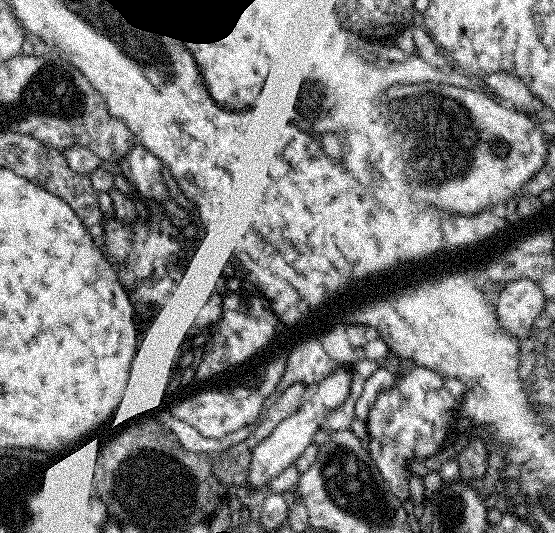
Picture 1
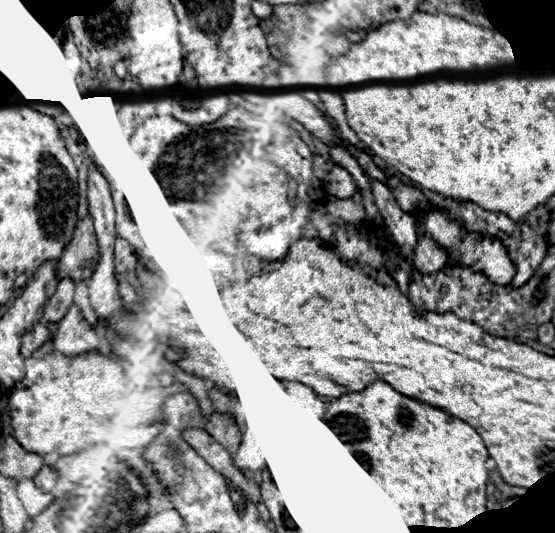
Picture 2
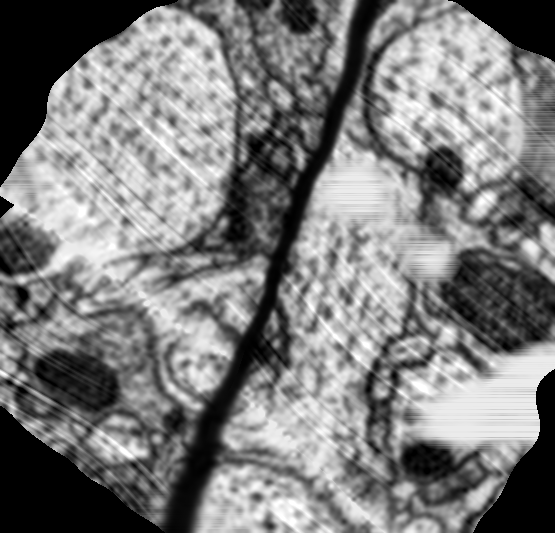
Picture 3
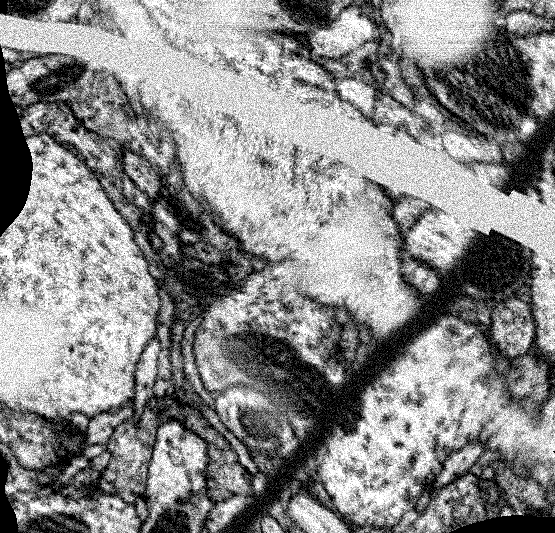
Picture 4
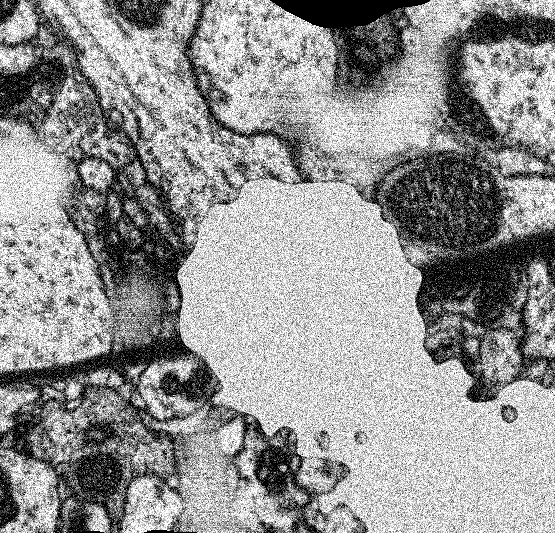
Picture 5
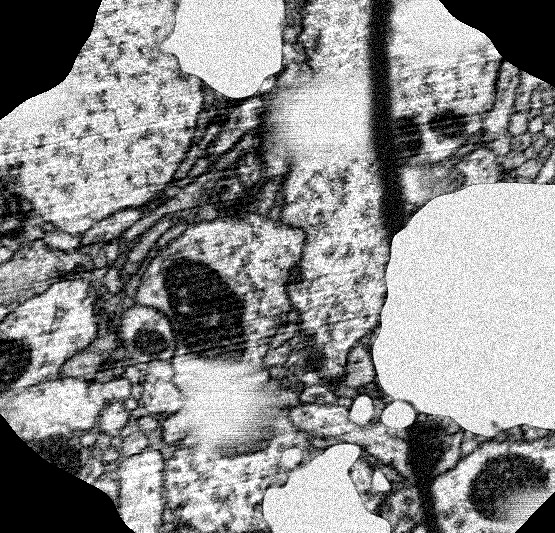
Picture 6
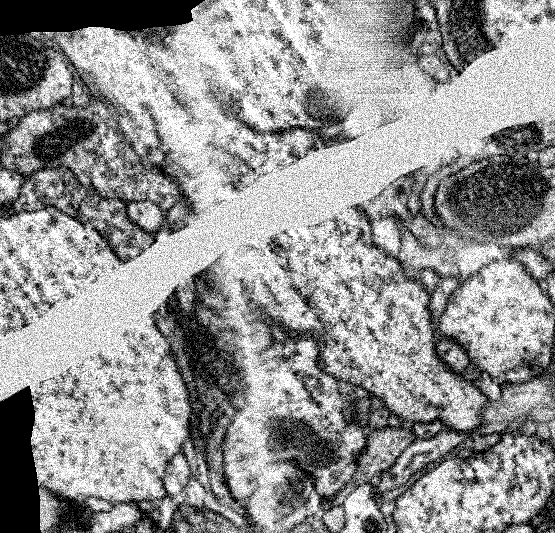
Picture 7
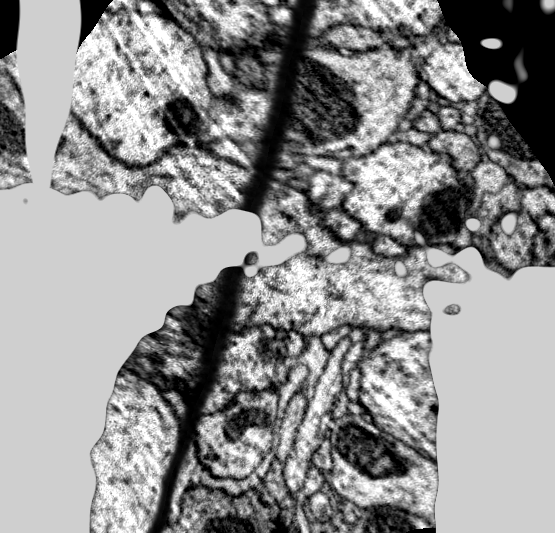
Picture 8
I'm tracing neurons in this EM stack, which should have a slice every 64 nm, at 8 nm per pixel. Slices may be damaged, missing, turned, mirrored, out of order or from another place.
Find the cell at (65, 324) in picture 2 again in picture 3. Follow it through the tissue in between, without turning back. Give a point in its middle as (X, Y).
(382, 386)

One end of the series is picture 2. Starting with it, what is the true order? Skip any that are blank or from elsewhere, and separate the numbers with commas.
2, 6, 4, 7, 5, 3, 8, 1

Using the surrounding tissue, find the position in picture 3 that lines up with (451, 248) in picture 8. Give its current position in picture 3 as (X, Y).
(397, 487)

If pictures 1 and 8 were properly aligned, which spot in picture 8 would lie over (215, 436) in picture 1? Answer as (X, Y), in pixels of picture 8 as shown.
(247, 475)

